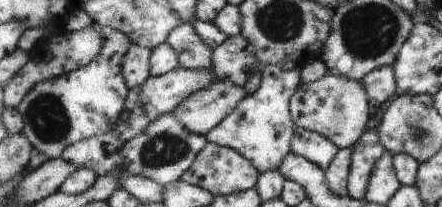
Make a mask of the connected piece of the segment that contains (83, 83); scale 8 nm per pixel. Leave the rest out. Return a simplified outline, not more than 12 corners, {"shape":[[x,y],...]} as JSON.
{"shape":[[101,29],[97,61],[19,106],[37,152],[62,157],[126,112],[133,42]]}

